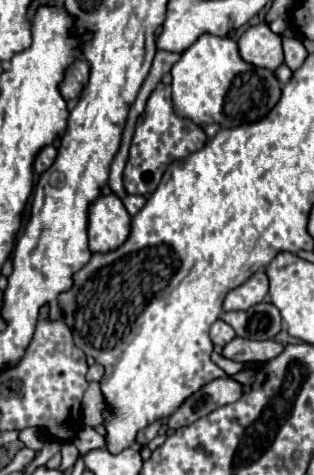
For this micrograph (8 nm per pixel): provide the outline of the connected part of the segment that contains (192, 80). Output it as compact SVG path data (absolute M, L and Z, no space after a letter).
M204 34L184 50L182 58L172 66L174 112L198 126L220 124L222 128L236 128L258 122L276 106L280 90L282 86L272 70L252 66L240 58L234 38Z

